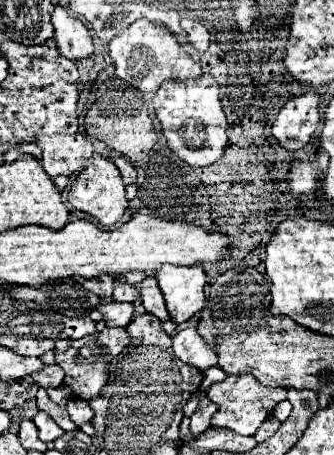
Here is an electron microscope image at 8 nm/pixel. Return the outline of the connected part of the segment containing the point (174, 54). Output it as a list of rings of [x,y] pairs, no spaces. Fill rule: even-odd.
[[[139,18],[127,30],[117,34],[109,44],[109,56],[117,64],[117,72],[145,72],[143,80],[131,80],[131,84],[143,92],[157,92],[157,88],[167,80],[197,80],[203,74],[199,62],[195,62],[187,52],[185,46],[177,42],[177,38],[169,32],[169,28],[153,24],[147,18]]]

